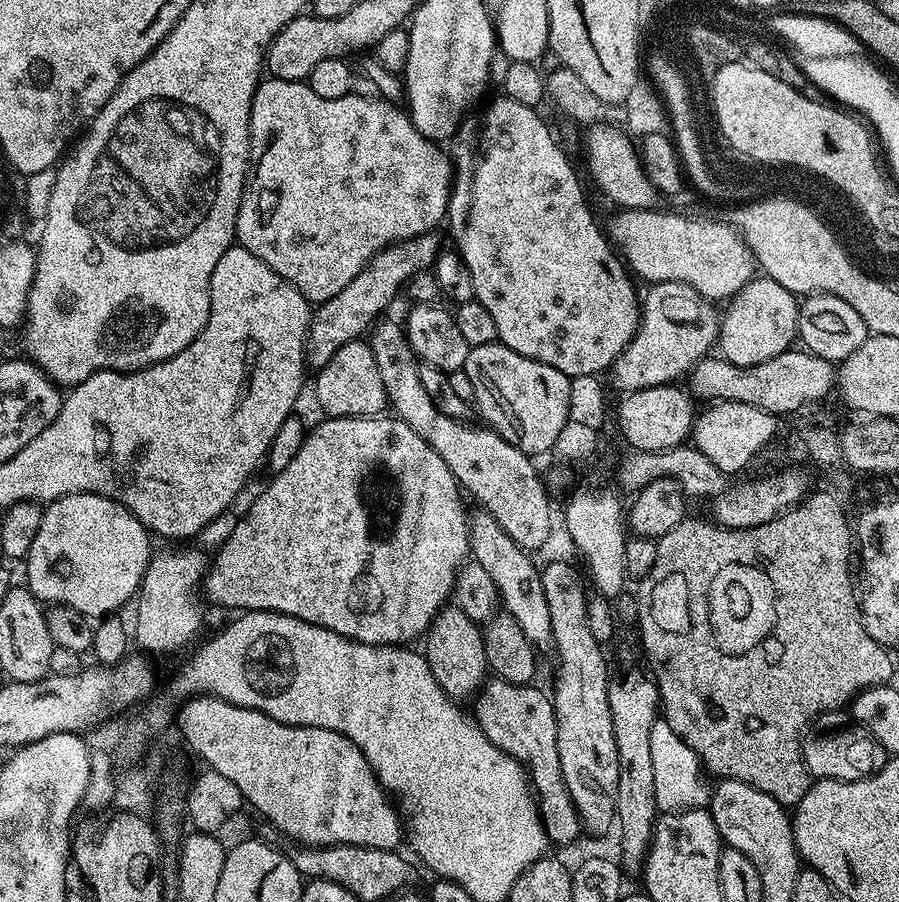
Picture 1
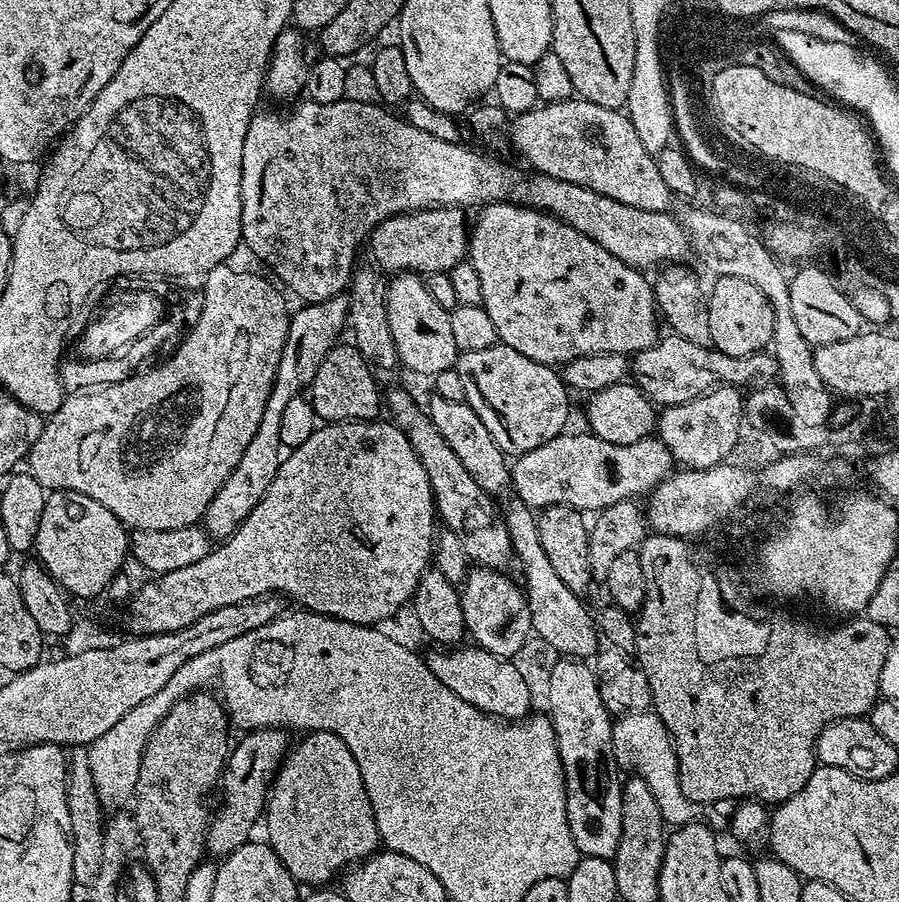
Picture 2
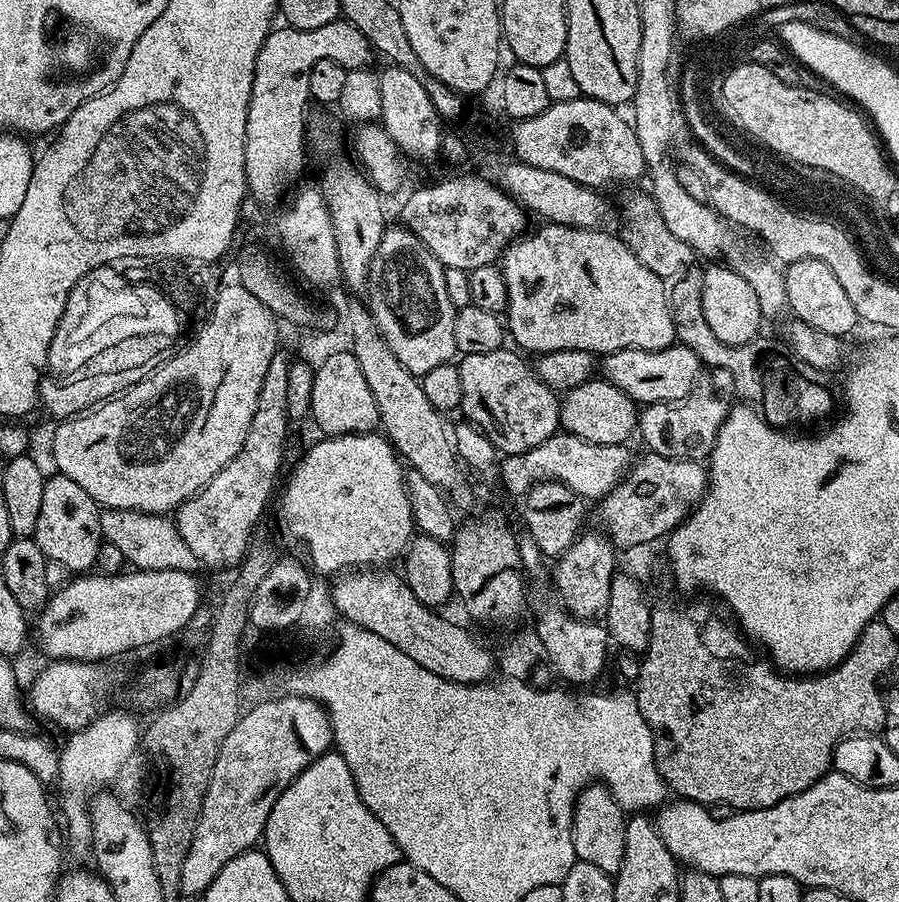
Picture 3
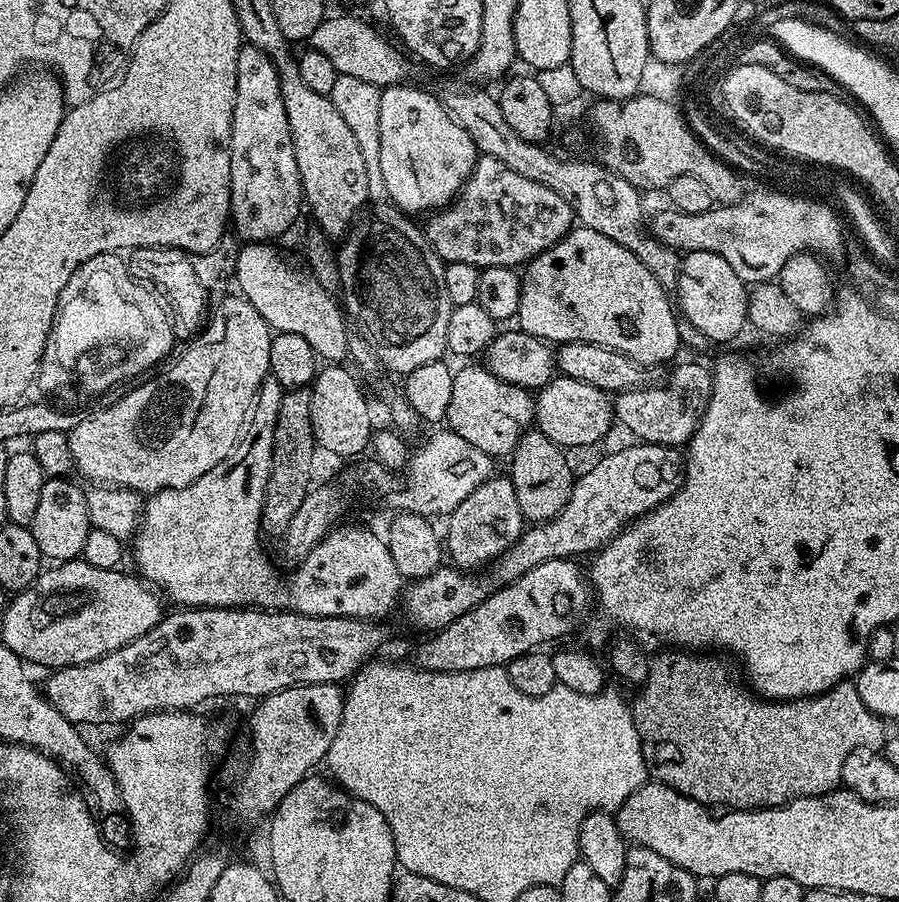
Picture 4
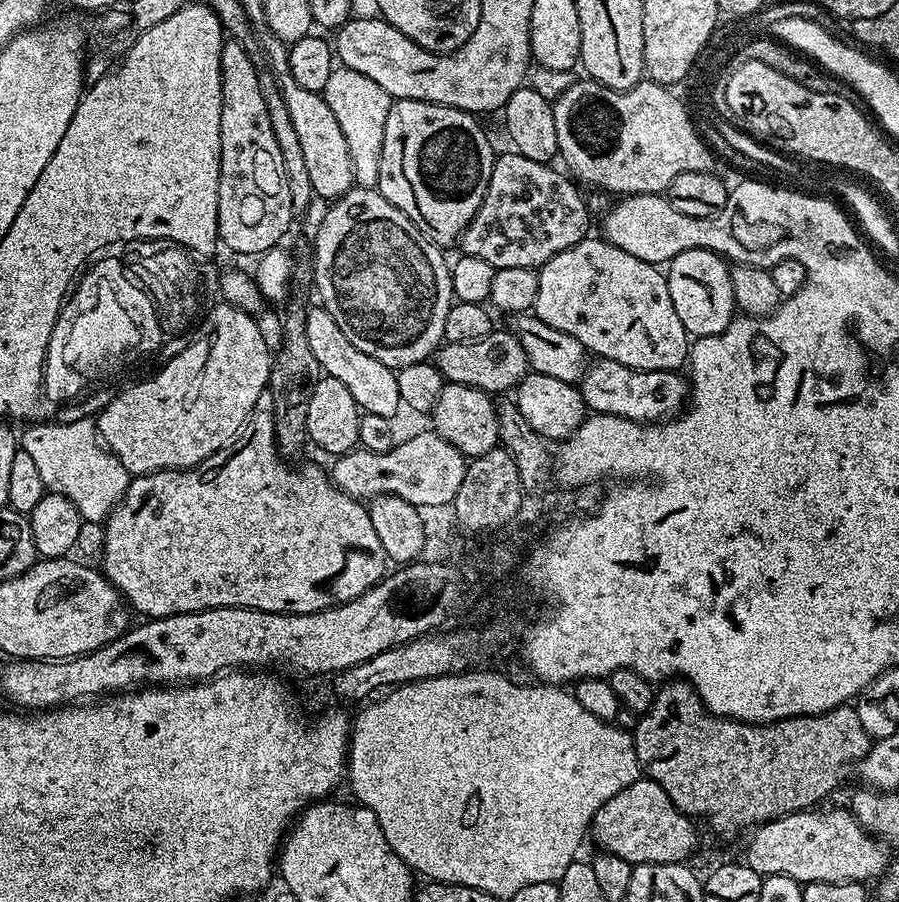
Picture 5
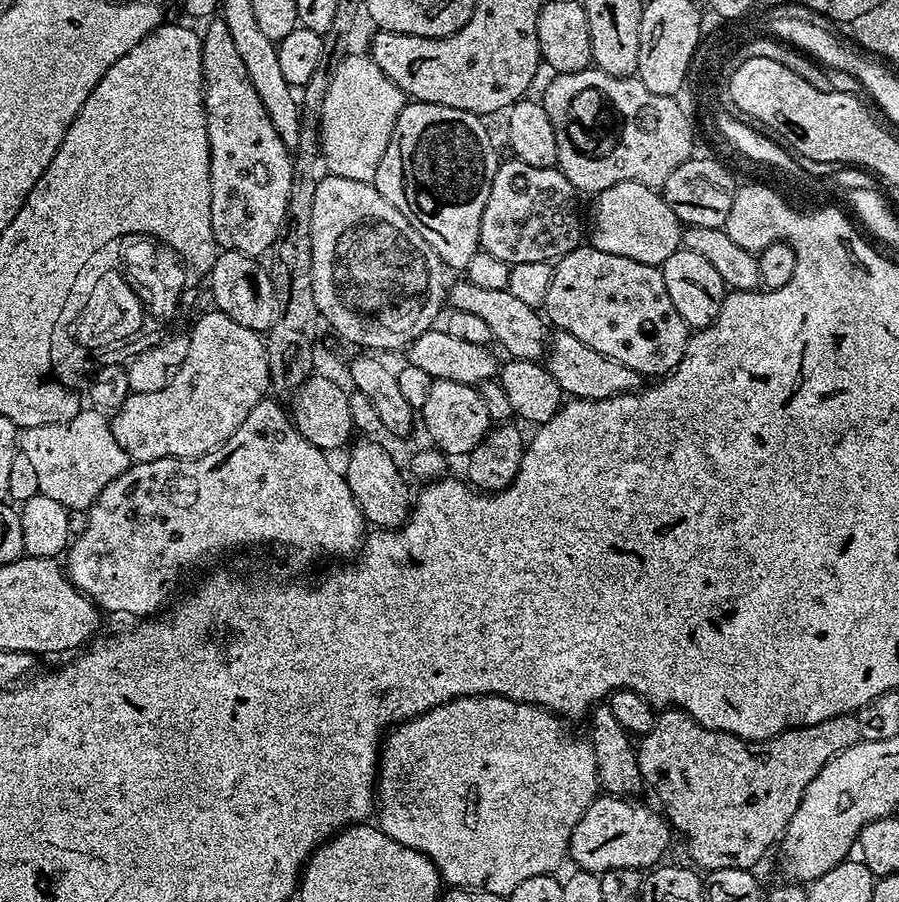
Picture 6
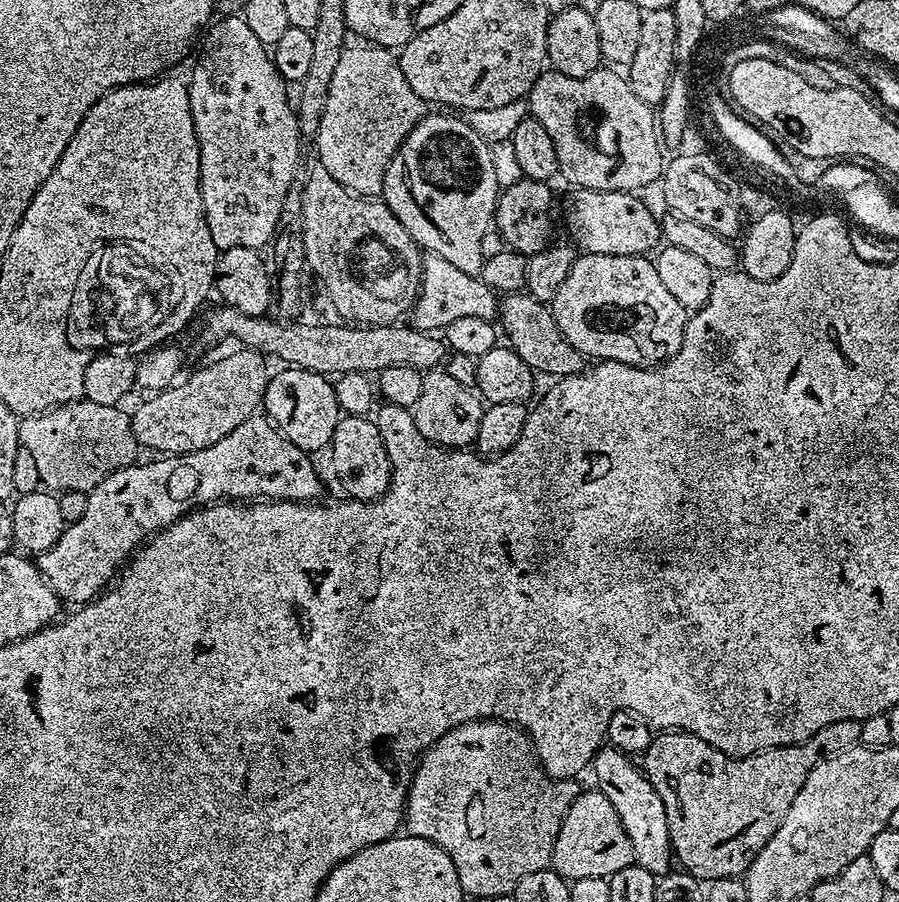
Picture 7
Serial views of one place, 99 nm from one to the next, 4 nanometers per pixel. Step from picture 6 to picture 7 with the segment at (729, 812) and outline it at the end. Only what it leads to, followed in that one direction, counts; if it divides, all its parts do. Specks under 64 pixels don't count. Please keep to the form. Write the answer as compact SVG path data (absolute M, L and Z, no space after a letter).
M832 720L830 726L822 726L822 730L818 730L801 744L768 747L749 756L727 756L710 742L702 742L702 738L688 731L657 731L650 746L642 754L642 771L654 790L658 790L658 798L662 798L664 803L662 814L666 818L675 863L701 882L731 876L743 877L754 858L758 858L762 846L766 846L766 842L774 838L778 826L782 826L782 818L786 818L786 813L790 811L798 790L802 790L802 782L806 782L810 770L814 770L816 763L825 756L837 756L857 747L863 735L864 726L859 720Z

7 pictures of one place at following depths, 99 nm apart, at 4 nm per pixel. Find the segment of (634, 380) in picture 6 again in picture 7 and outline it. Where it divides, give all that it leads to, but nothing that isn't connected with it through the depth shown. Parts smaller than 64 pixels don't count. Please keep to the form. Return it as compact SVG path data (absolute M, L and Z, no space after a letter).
M527 291L507 293L499 301L498 324L503 335L504 332L508 335L507 343L518 354L518 358L522 358L522 362L532 368L533 373L545 372L546 375L552 376L551 378L559 378L584 371L586 357L574 350L570 342L566 342L562 330L558 330L558 322L552 316L551 307L538 302L528 295Z

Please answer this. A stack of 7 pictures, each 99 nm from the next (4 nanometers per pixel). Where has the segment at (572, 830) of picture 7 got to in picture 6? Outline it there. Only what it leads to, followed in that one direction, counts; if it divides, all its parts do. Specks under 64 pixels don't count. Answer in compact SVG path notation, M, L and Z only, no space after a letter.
M597 795L570 834L568 856L579 871L603 874L619 868L648 870L663 861L660 859L674 837L673 829L655 807L647 808L638 801L636 798Z

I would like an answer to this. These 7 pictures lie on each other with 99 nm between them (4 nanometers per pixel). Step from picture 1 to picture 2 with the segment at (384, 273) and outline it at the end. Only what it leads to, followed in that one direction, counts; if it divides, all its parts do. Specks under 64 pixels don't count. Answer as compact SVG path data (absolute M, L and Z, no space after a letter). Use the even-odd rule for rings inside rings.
M457 205L419 208L417 212L403 212L382 220L370 237L375 267L388 274L448 272L468 254L468 230L466 224L464 228L463 212ZM344 294L317 304L305 303L297 312L295 309L291 313L286 346L282 350L282 358L278 360L278 374L274 378L270 398L266 400L262 422L258 422L258 431L254 438L250 438L246 454L242 454L230 478L226 478L224 485L214 494L204 515L202 527L213 541L219 542L234 534L238 526L242 526L246 514L258 506L270 482L274 482L274 474L278 474L282 453L285 451L282 434L278 430L278 426L282 426L282 410L286 410L286 402L290 402L290 398L301 395L311 385L314 374L318 374L318 366L322 366L322 358L326 358L328 351L336 347L341 339L340 331L345 331L347 322L348 298Z

